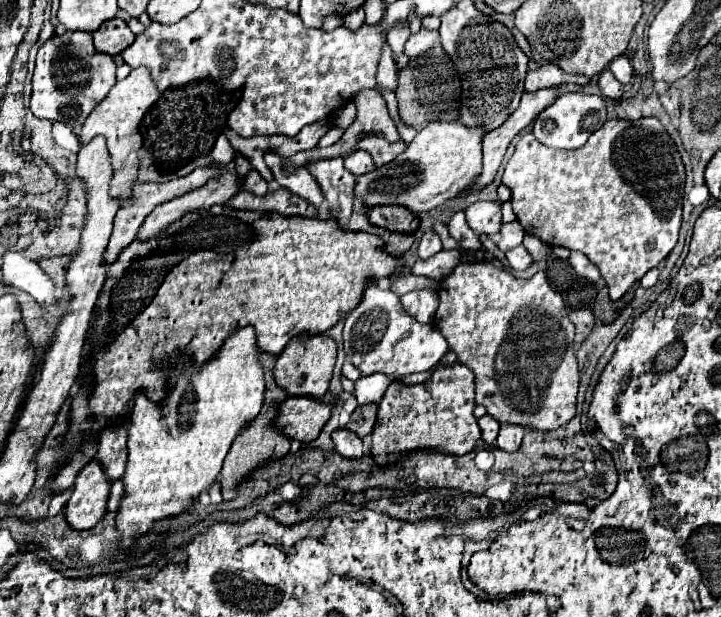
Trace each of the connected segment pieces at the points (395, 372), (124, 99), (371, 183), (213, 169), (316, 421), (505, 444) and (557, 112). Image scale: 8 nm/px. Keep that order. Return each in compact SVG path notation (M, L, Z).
M377 284L367 286L361 304L347 314L343 342L347 358L365 376L381 372L385 376L399 378L413 372L427 372L449 352L447 340L441 336L435 324L417 322L403 310L397 294Z
M133 68L131 74L125 80L119 80L111 92L107 94L107 98L103 98L103 102L99 102L93 112L89 114L89 118L85 120L83 128L81 128L81 142L89 142L93 136L105 136L107 138L107 148L113 156L113 168L115 168L115 176L113 176L113 184L111 184L111 194L115 198L129 198L131 196L131 188L135 184L137 178L137 150L141 148L141 134L137 130L139 122L143 120L145 112L161 98L161 92L157 90L151 74L145 68Z
M459 120L427 124L393 162L357 178L355 198L367 206L399 204L413 214L423 214L443 206L447 200L469 190L477 180L477 174L481 174L481 146L485 132L483 126L469 128Z
M211 164L211 166L195 168L191 174L183 176L183 178L177 178L177 180L171 180L171 182L165 182L165 184L153 184L153 182L149 182L149 184L135 184L133 196L121 204L121 208L119 208L115 220L113 220L113 234L111 234L111 240L109 240L107 250L105 250L105 270L109 272L111 264L117 260L117 254L121 254L121 250L123 250L125 246L129 246L129 242L133 242L133 238L135 238L135 234L137 234L141 222L145 220L145 216L147 216L155 206L159 206L159 204L163 204L163 202L169 202L169 200L173 200L173 198L177 198L177 196L181 196L181 194L187 194L189 190L201 188L207 180L211 180L211 178L213 178L215 174L219 174L219 172L223 172L223 166L221 166L221 164Z
M287 398L277 412L277 428L291 440L311 442L331 418L333 406L335 400L323 402L319 398Z
M501 424L495 446L505 450L505 452L515 452L521 446L521 440L523 440L523 426Z
M567 92L561 94L551 106L547 106L533 122L533 136L549 146L559 150L571 150L581 148L589 136L599 130L607 120L607 104L601 96L595 94L583 94L583 92Z

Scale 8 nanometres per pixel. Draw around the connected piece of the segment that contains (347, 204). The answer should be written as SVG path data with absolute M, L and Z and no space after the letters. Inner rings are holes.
M343 158L313 162L309 164L309 172L321 186L333 218L339 222L341 228L345 228L345 222L349 220L353 206L355 176L349 170L345 170Z

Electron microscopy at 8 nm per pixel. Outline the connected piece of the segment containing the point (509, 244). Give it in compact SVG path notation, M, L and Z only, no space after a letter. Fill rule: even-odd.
M515 220L515 222L509 222L509 224L503 224L501 226L501 232L499 232L501 240L499 240L499 248L505 252L509 248L515 248L517 244L521 244L523 236L525 236L525 230L521 228L521 224Z

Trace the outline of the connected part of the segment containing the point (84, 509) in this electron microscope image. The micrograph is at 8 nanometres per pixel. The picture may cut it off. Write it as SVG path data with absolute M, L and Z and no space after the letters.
M95 458L77 474L71 498L65 504L65 518L75 530L93 528L107 514L111 480Z

